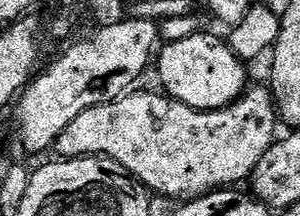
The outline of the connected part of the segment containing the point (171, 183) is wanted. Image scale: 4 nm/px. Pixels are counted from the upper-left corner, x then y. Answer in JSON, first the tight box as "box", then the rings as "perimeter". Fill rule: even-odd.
{"box":[55,85,278,200],"perimeter":[[[249,85],[236,101],[220,110],[195,110],[163,93],[147,94],[146,91],[139,90],[123,94],[113,102],[90,108],[76,120],[70,120],[66,132],[58,136],[55,153],[60,153],[57,155],[61,159],[106,157],[117,162],[141,187],[147,188],[153,195],[156,193],[156,196],[164,200],[191,200],[214,190],[247,183],[258,160],[262,160],[272,143],[277,141],[278,111],[267,85]]]}

